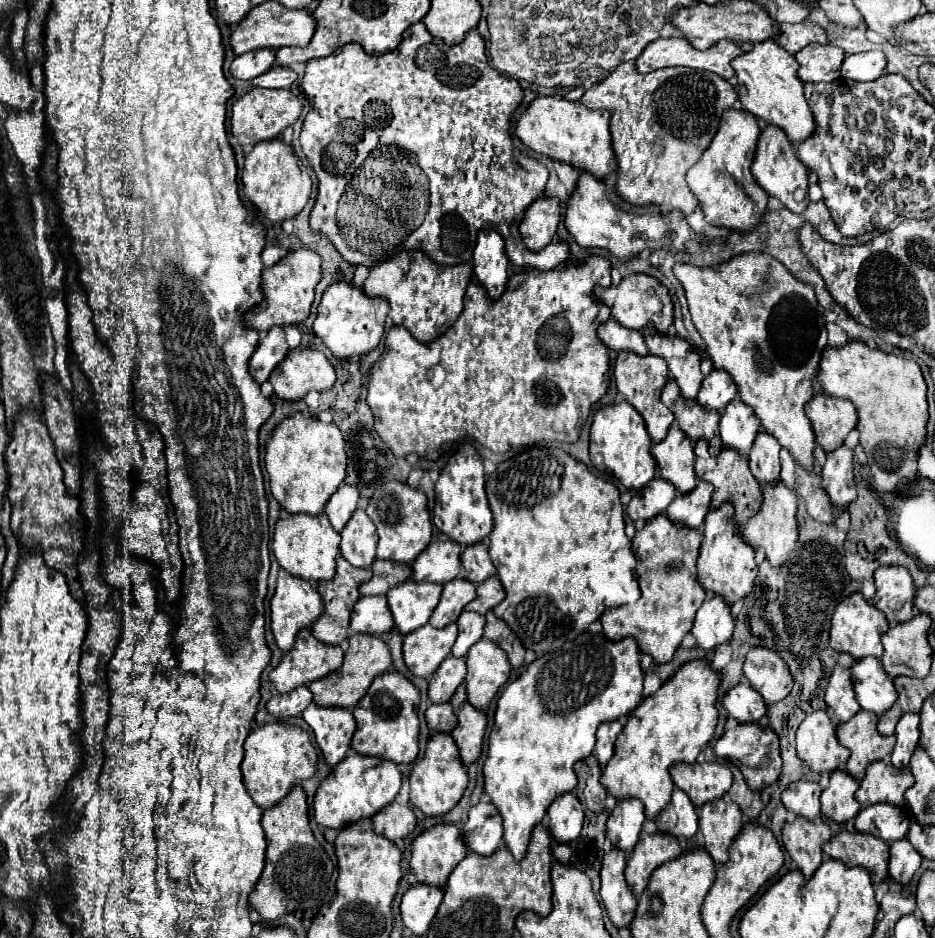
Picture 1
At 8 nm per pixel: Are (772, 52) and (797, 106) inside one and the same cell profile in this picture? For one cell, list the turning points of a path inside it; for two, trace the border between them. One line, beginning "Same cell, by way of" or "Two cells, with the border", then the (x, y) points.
Same cell, by way of (773, 78), (785, 98)

